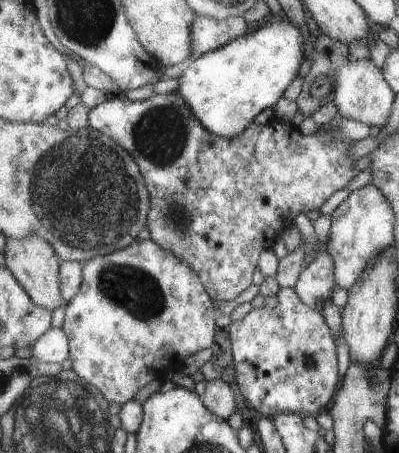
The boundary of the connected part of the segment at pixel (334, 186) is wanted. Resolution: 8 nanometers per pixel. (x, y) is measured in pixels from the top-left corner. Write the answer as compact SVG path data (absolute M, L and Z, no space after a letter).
M179 91L170 92L168 94L155 94L146 100L135 101L127 100L122 95L112 95L97 107L91 110L89 114L90 125L97 131L108 135L114 139L119 145L122 145L138 162L141 173L145 178L150 193L150 210L148 215L148 229L150 231L151 240L156 241L163 249L174 253L184 264L192 267L205 284L207 291L211 297L221 302L233 301L239 297L240 293L246 291L253 285L253 275L258 269L260 257L263 251L269 250L275 245L275 239L281 235L282 231L288 226L293 225L295 217L299 213L309 213L312 209L321 209L327 199L337 193L339 189L347 187L351 179L355 179L359 175L359 171L355 169L357 159L351 157L349 147L353 145L351 138L336 138L329 130L321 128L316 132L303 135L296 125L288 125L279 118L274 117L266 124L252 123L245 131L242 131L234 138L218 136L207 129L203 122L192 113L192 109L183 99L182 93Z

